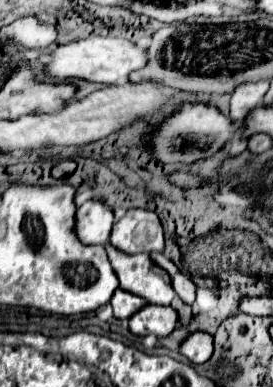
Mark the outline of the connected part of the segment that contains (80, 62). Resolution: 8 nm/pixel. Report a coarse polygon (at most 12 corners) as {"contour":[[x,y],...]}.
{"contour":[[127,39],[59,45],[39,69],[53,79],[117,85],[145,63]]}

